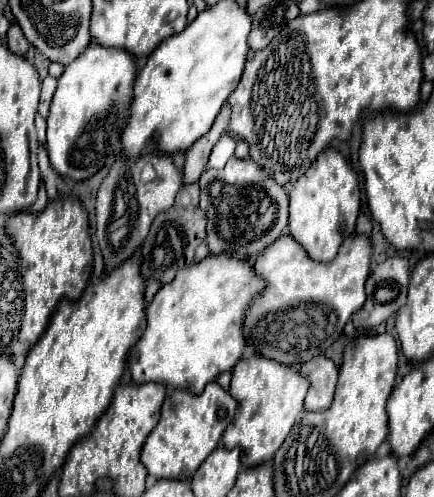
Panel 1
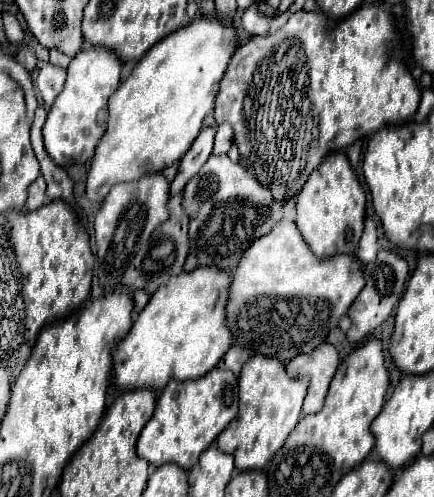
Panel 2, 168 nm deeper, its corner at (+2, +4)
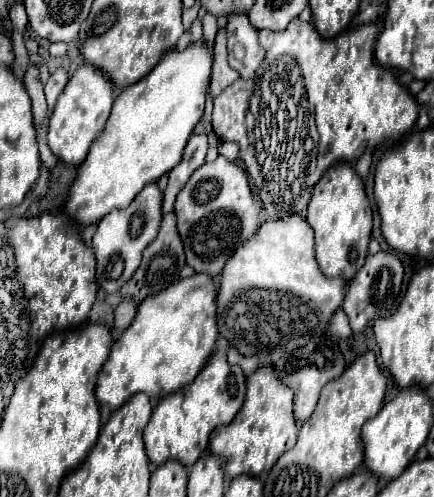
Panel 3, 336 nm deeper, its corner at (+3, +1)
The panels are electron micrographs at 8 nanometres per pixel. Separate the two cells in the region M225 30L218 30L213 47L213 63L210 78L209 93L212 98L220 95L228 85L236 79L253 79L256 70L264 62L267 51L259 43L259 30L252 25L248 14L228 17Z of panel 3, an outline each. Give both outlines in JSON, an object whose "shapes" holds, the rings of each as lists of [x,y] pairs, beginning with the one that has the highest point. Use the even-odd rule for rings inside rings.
{"shapes":[[[[248,14],[228,17],[227,60],[244,80],[253,79],[256,70],[264,62],[267,51],[259,43],[259,30],[252,25]]],[[[218,30],[213,47],[213,63],[210,78],[209,93],[212,98],[220,95],[228,85],[240,78],[227,60],[227,36],[225,30]]]]}

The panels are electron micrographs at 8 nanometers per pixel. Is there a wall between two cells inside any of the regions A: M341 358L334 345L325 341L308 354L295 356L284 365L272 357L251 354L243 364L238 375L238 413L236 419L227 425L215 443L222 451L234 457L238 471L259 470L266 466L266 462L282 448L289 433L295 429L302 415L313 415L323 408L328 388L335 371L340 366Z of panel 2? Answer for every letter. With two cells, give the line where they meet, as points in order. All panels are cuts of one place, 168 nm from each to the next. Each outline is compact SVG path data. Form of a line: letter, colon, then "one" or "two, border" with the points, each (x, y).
A: two, border (286, 365), (285, 371), (291, 377), (305, 376), (308, 380), (301, 406), (302, 414)

